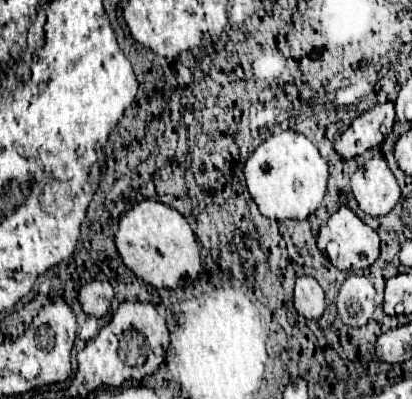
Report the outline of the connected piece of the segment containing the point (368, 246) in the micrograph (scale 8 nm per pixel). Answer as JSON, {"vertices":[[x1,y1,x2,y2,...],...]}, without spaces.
{"vertices":[[342,205,318,233,318,249,328,255,330,263,340,271,358,271,370,267,380,255,380,239,374,229,362,223,346,205]]}

